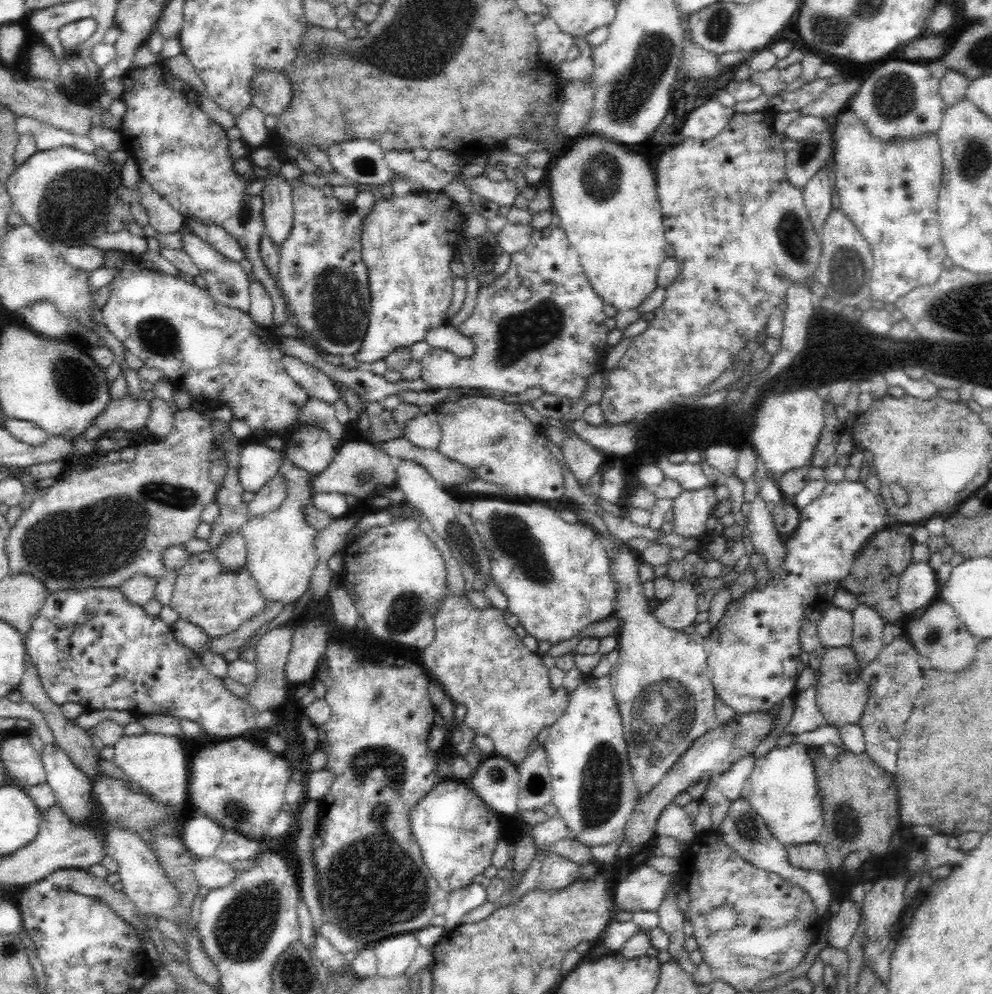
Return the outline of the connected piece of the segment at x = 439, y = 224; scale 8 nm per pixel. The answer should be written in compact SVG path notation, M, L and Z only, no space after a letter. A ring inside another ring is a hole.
M422 189L419 193L410 191L404 196L394 194L387 199L379 198L371 206L371 211L363 218L361 228L361 257L369 278L371 312L360 350L354 354L354 359L364 367L383 359L398 346L409 347L414 342L420 342L429 330L448 322L447 313L452 304L454 290L454 274L450 271L450 262L464 240L464 220L460 203L450 199L443 190Z

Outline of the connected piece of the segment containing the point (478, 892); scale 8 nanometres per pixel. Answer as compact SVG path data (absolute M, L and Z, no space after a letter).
M470 883L468 886L462 887L460 889L453 890L450 893L450 896L447 898L449 905L447 910L443 914L446 922L444 923L444 928L446 929L453 929L460 925L460 919L464 914L468 914L473 908L477 906L482 906L487 901L487 892L485 891L482 885L477 883Z

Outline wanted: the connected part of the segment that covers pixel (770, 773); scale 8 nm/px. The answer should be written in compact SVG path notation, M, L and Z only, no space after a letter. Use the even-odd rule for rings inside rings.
M796 742L772 748L756 759L741 793L741 798L764 819L770 832L783 845L815 842L824 826L822 799L816 785L814 761L808 750L808 746Z

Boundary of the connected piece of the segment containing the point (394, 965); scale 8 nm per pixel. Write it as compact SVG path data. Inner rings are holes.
M414 932L398 934L373 944L377 958L377 974L384 977L404 975L418 945Z

